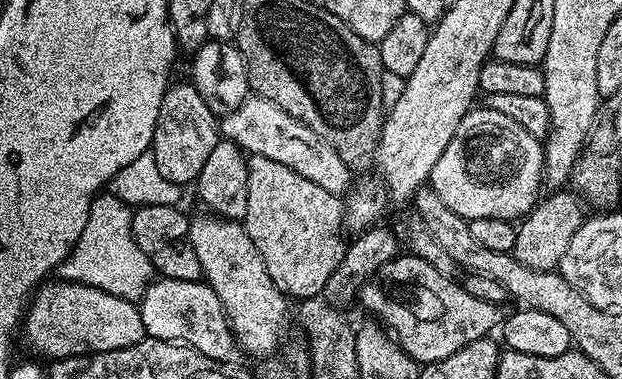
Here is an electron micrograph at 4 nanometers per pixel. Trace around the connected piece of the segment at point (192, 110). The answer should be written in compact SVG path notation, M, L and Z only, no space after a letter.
M173 82L162 97L162 105L158 109L158 121L154 125L154 137L150 153L154 161L158 161L158 170L162 177L181 185L195 184L197 177L202 173L202 165L206 165L206 157L214 150L218 142L218 115L210 109L210 105L200 96L200 91L191 82Z

